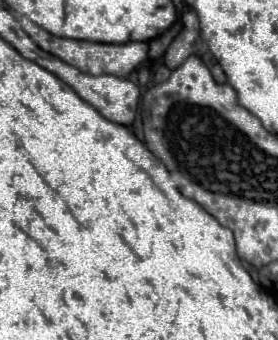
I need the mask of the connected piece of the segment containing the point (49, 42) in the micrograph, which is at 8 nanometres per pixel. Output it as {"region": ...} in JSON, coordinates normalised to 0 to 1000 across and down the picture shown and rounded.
{"region":[[[76,53],[76,82],[126,118],[126,129],[219,171],[227,182],[270,194],[277,206],[306,212],[306,218],[406,218],[428,229],[464,224],[514,176],[529,176],[529,153],[536,153],[536,129],[529,124],[457,124],[457,129],[356,129],[356,124],[299,124],[299,118],[255,118],[255,112],[205,112],[183,106],[176,94],[162,94],[155,82],[140,82],[133,71],[112,71],[112,59]]]}

